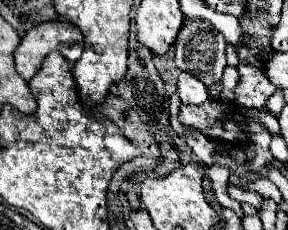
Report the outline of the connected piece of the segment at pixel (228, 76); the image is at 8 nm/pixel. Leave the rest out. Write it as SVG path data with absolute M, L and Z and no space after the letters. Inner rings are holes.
M227 66L225 72L223 72L223 92L221 92L221 100L235 100L233 88L237 86L237 80L239 80L237 68Z

